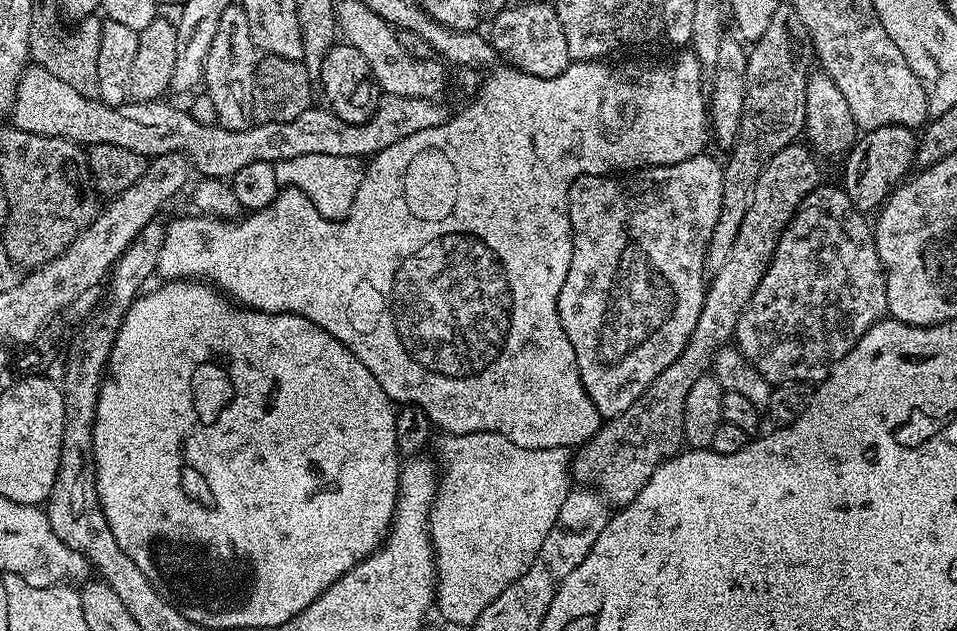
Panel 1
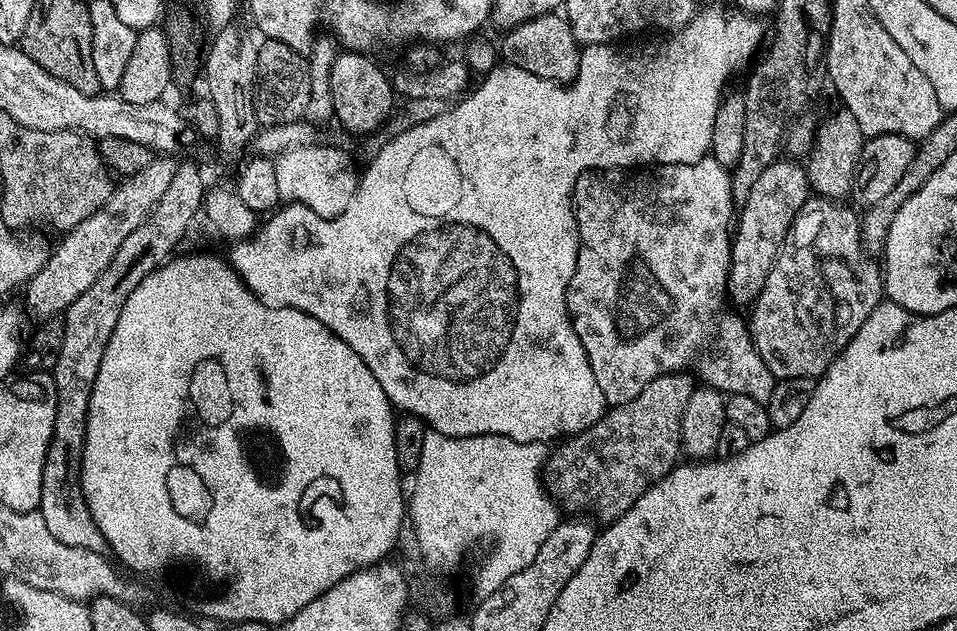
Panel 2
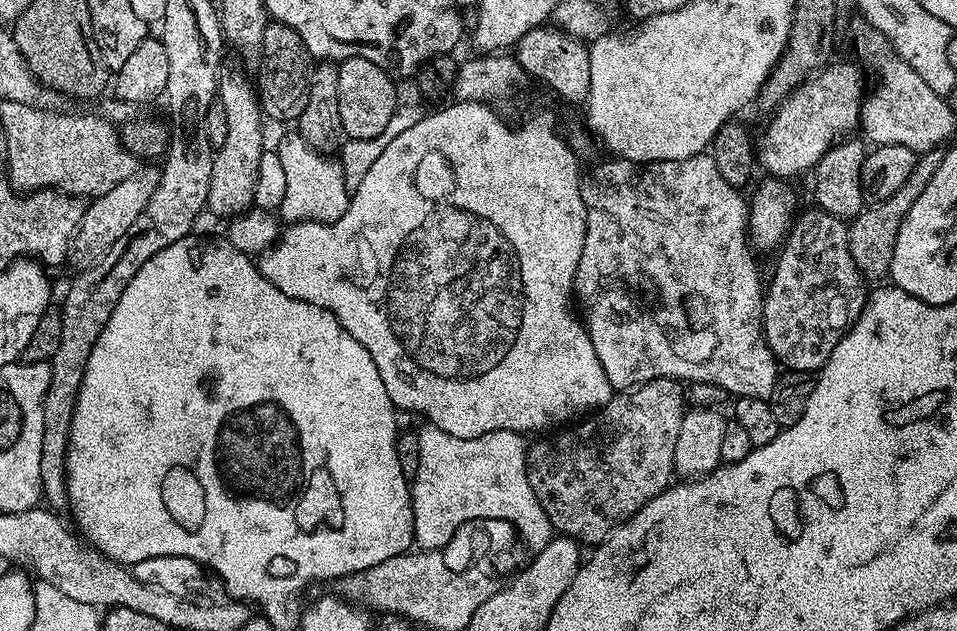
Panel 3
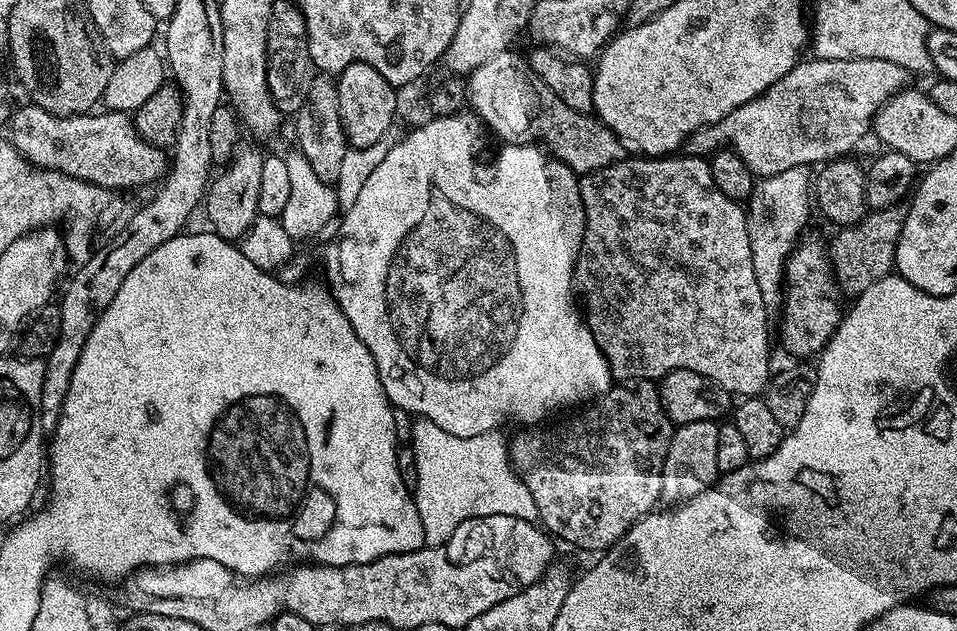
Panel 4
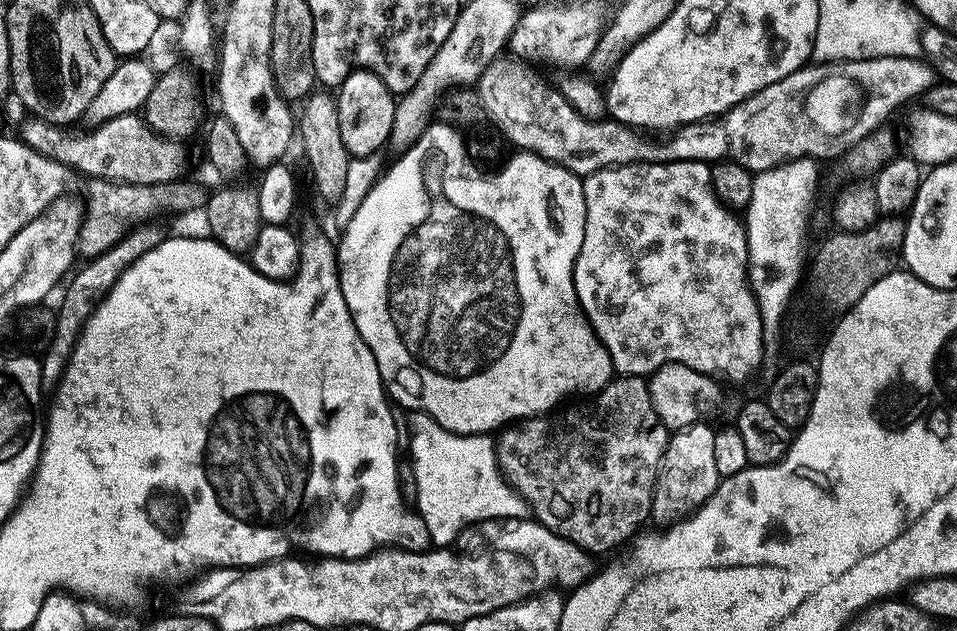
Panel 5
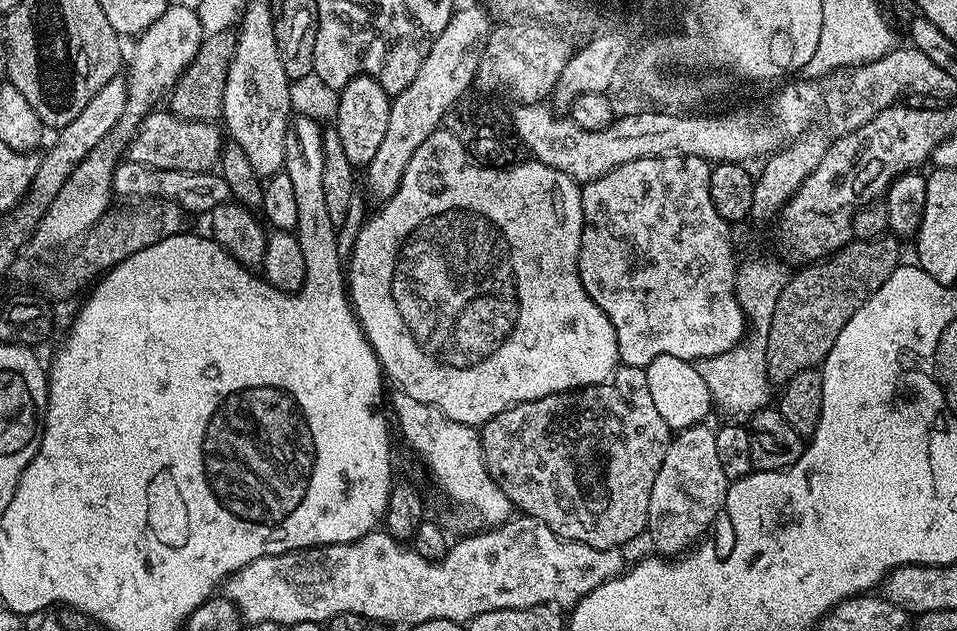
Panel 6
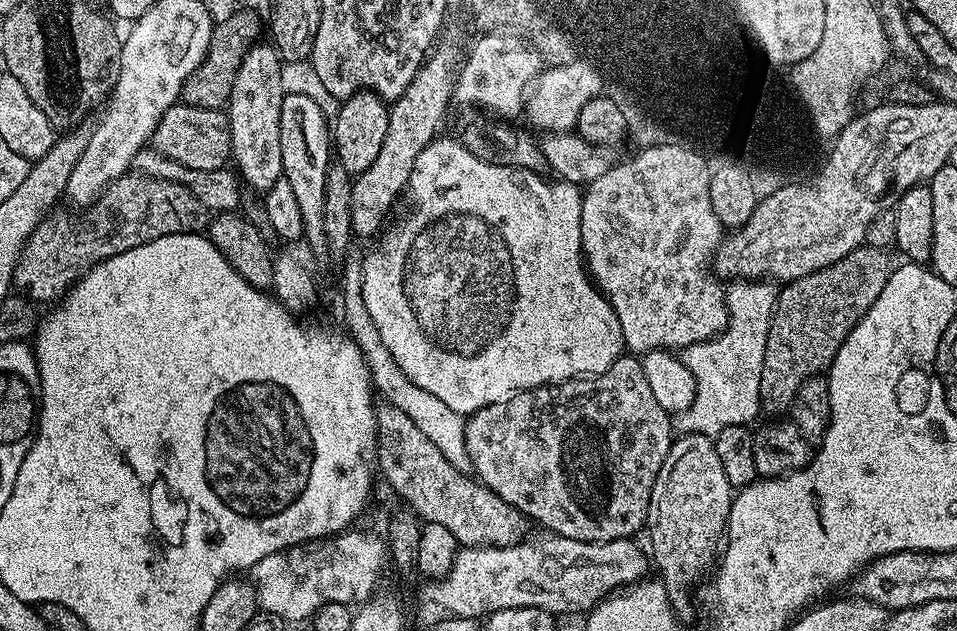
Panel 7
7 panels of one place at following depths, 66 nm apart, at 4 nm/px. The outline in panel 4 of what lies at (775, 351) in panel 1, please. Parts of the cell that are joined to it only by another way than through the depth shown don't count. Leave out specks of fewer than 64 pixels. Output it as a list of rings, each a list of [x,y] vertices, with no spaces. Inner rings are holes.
[[[801,235],[787,260],[786,283],[783,285],[782,311],[780,316],[780,340],[792,356],[819,357],[824,347],[832,341],[834,330],[840,325],[842,293],[832,274],[832,262],[828,258],[828,244],[820,236]]]

